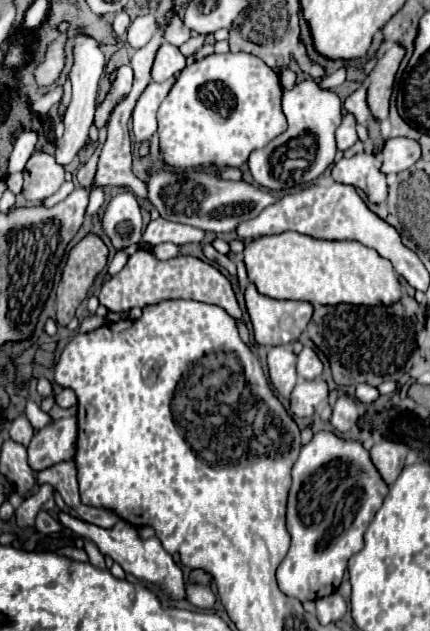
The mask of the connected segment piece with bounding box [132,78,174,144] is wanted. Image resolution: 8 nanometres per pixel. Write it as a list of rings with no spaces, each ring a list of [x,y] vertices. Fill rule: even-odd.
[[[168,78],[168,82],[150,82],[146,86],[146,90],[142,92],[140,100],[136,102],[134,114],[132,114],[132,130],[136,136],[136,142],[142,144],[146,140],[152,138],[152,134],[156,132],[156,112],[160,102],[168,96],[170,88],[174,84],[174,78]]]

